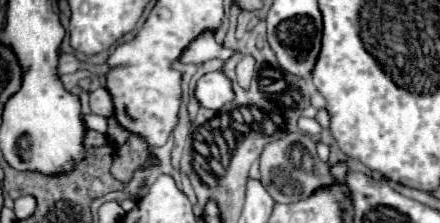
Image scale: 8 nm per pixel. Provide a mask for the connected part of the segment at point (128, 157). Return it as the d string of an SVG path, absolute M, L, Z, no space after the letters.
M129 136L129 140L125 142L125 146L121 146L115 156L113 156L113 166L111 166L111 174L121 180L127 182L133 174L135 168L147 164L149 152L147 152L147 144L139 138L139 136Z

